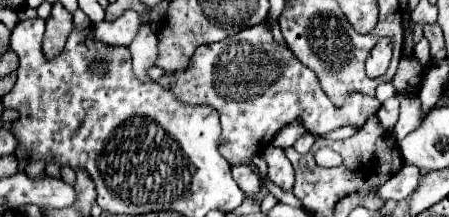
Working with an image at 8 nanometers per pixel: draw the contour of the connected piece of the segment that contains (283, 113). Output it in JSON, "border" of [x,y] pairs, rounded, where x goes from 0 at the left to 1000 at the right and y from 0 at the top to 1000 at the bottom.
{"border":[[[590,111],[559,120],[483,203],[461,203],[461,212],[448,212],[443,230],[434,230],[434,249],[421,286],[421,313],[376,350],[376,415],[403,461],[403,479],[425,479],[425,488],[457,479],[457,488],[470,488],[474,507],[483,507],[488,553],[492,553],[488,700],[514,756],[537,756],[537,728],[559,728],[563,710],[572,710],[581,691],[581,664],[595,673],[626,590],[635,590],[639,571],[657,562],[657,553],[670,553],[675,581],[693,618],[719,627],[759,581],[804,590],[804,581],[813,581],[817,544],[831,535],[849,498],[849,470],[840,452],[822,452],[804,424],[777,433],[768,452],[764,488],[746,488],[733,461],[733,442],[719,424],[697,323],[675,304],[639,212],[617,203]]]}

